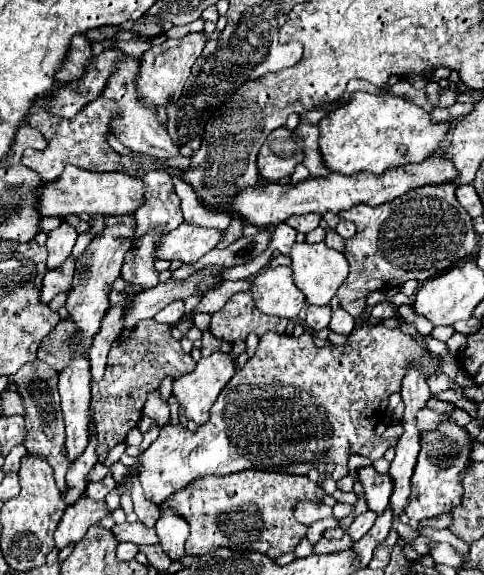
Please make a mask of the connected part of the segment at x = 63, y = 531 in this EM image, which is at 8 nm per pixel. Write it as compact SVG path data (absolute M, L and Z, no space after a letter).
M90 498L76 500L72 506L66 508L62 520L58 522L58 528L54 532L56 548L62 550L68 544L80 542L80 538L84 538L88 528L108 514L110 512L108 512L104 502L94 502Z

